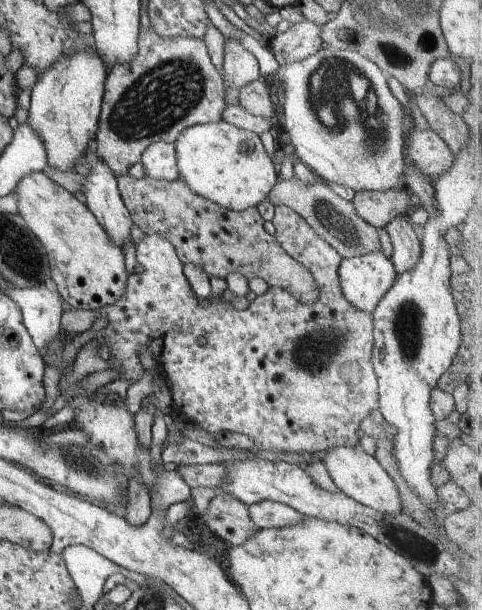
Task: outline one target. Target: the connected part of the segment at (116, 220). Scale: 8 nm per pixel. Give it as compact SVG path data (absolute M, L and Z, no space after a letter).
M94 141L91 143L90 150L88 150L85 160L86 164L88 164L88 168L90 168L90 174L84 177L81 198L90 209L90 212L96 216L96 220L102 224L102 228L108 232L108 238L112 238L112 240L124 251L124 243L132 240L130 230L133 222L126 205L122 202L117 176L112 174L112 170L108 168L108 164L98 156Z

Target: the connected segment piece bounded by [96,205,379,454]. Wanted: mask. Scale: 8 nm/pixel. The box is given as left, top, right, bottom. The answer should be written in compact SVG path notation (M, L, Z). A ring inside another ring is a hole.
M275 205L274 217L272 224L275 227L276 240L282 246L284 252L290 255L298 263L302 263L310 270L316 284L318 284L318 292L320 298L318 302L314 302L312 306L306 306L302 302L296 302L288 292L281 288L268 287L263 295L256 295L248 308L245 310L236 310L231 302L230 296L213 294L204 300L199 299L188 279L184 275L183 262L178 258L176 249L168 242L167 238L160 234L147 234L135 244L135 253L138 264L144 268L139 274L131 274L128 276L128 284L126 284L126 292L122 298L118 298L112 304L106 304L102 308L96 308L100 316L108 321L108 325L104 327L102 336L104 336L106 347L109 352L110 364L109 368L116 369L118 377L115 380L129 380L130 385L136 383L146 372L139 358L140 351L150 351L155 362L157 362L160 374L164 377L165 384L170 391L170 409L169 412L184 425L195 425L203 428L210 434L218 434L218 432L239 432L246 434L254 440L254 449L264 452L274 452L274 454L314 454L314 452L322 452L334 446L354 446L358 445L359 438L356 435L360 422L364 418L368 418L374 410L379 408L379 386L377 384L377 376L373 369L373 350L374 350L374 319L372 314L354 308L342 294L340 288L340 278L338 278L338 268L343 261L338 251L328 244L308 223L307 220L299 215L294 209L286 205Z

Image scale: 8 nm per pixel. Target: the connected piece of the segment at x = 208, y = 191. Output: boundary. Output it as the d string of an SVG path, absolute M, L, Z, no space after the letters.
M226 121L186 128L176 138L174 150L179 178L186 182L186 186L194 194L234 212L242 212L264 202L279 180L277 164L272 163L266 153L259 132L241 129Z

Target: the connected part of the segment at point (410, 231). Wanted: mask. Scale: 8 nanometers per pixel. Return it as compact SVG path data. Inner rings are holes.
M407 216L393 218L385 226L392 243L392 264L396 274L412 270L420 260L421 242Z

